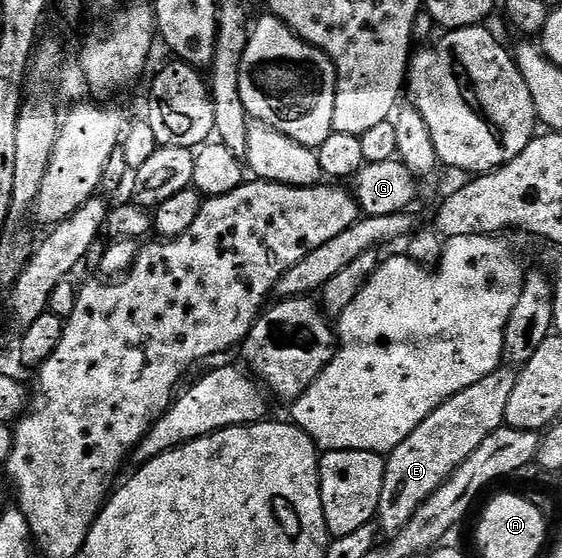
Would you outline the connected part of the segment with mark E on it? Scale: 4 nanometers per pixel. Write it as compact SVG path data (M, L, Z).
M499 368L484 376L484 380L476 380L472 388L464 388L464 392L456 392L456 396L442 402L436 412L429 414L395 450L390 451L376 519L385 533L387 530L387 535L393 536L402 530L415 512L453 476L456 468L460 468L492 432L504 425L508 400L517 379L517 369Z

